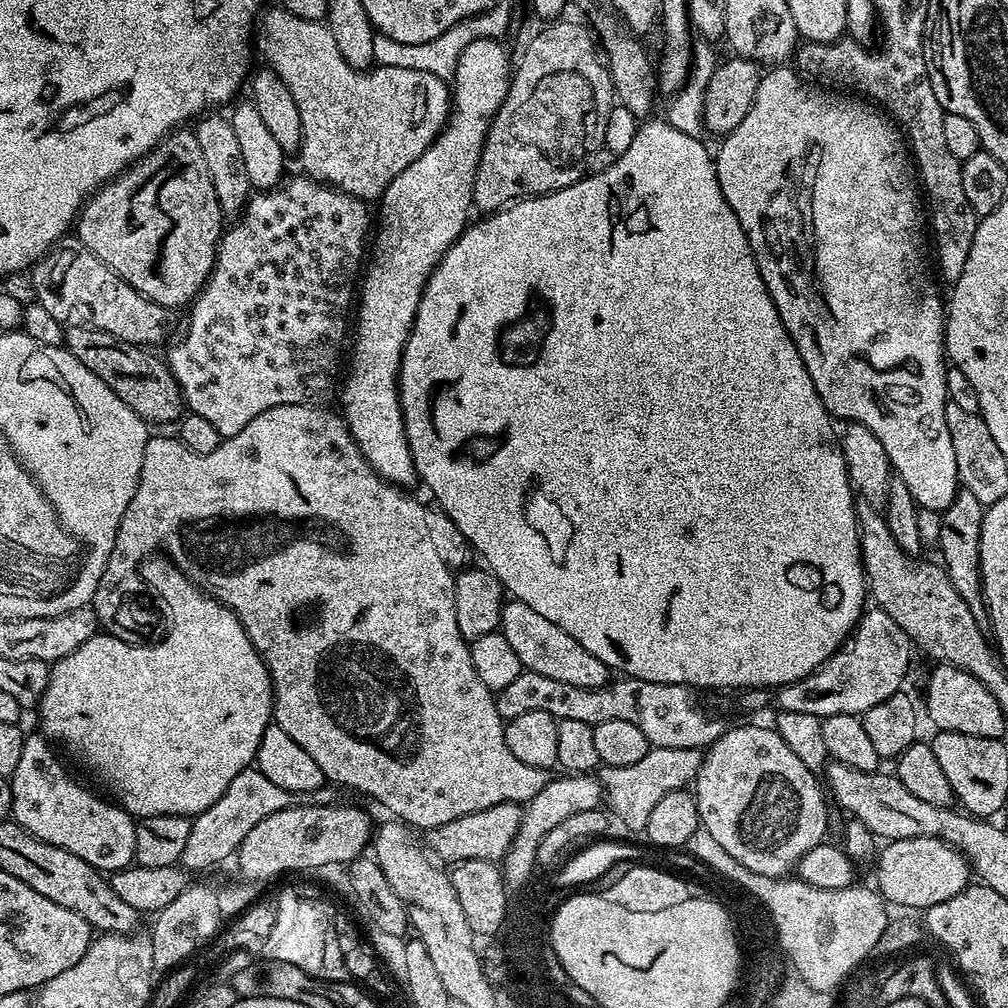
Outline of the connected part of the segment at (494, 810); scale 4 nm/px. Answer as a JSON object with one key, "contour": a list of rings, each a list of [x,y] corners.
{"contour":[[[499,804],[486,810],[478,810],[474,814],[466,814],[462,818],[454,818],[442,826],[431,829],[427,833],[426,844],[440,862],[449,860],[455,866],[464,860],[503,861],[505,854],[514,842],[514,834],[518,834],[518,826],[524,817],[521,805]]]}

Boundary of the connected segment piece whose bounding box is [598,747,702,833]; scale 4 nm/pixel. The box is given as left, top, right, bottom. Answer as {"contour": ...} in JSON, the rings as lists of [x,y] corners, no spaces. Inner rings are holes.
{"contour":[[[649,747],[646,758],[642,758],[642,762],[634,762],[634,766],[601,767],[598,779],[606,793],[606,804],[609,804],[607,807],[611,815],[615,819],[617,816],[630,831],[639,833],[650,818],[650,810],[658,806],[661,798],[666,798],[666,794],[671,792],[687,789],[695,781],[701,759],[699,748]]]}

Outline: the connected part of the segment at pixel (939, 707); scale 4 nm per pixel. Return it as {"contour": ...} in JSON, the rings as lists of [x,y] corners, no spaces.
{"contour":[[[937,663],[928,678],[928,716],[932,719],[933,729],[941,732],[974,734],[978,738],[1001,739],[1005,734],[1006,718],[994,702],[994,694],[978,682],[966,670],[958,670],[952,664]]]}

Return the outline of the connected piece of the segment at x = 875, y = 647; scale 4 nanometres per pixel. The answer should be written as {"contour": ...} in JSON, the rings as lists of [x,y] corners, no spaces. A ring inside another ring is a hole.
{"contour":[[[869,607],[861,615],[848,639],[824,665],[798,682],[775,689],[775,711],[777,713],[794,711],[797,714],[812,714],[821,718],[834,714],[863,717],[864,712],[870,710],[870,706],[878,706],[878,702],[886,702],[886,698],[890,698],[905,687],[903,684],[904,675],[908,672],[908,648],[910,649],[910,641],[906,630],[902,630],[902,626],[898,626],[898,622],[894,622],[894,618],[890,618],[890,614],[886,614],[881,608]]]}

